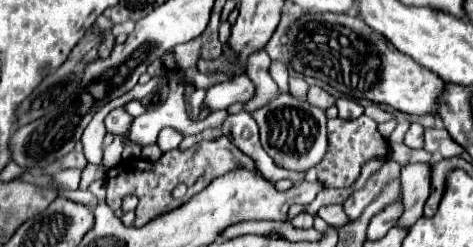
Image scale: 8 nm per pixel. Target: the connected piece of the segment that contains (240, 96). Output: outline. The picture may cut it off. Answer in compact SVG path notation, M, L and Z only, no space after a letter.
M236 76L230 82L220 82L208 88L204 104L212 110L226 110L234 102L248 102L248 76Z

